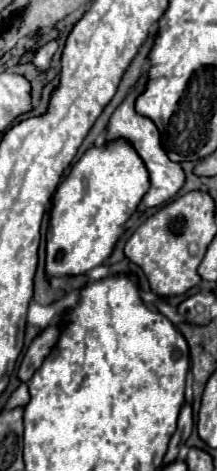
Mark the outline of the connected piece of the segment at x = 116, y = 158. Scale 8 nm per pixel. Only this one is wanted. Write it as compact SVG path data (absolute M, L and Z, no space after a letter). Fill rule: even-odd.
M127 141L91 147L73 165L69 177L59 185L53 199L45 255L47 279L85 275L93 267L105 263L123 233L123 225L135 213L147 189L149 173Z

